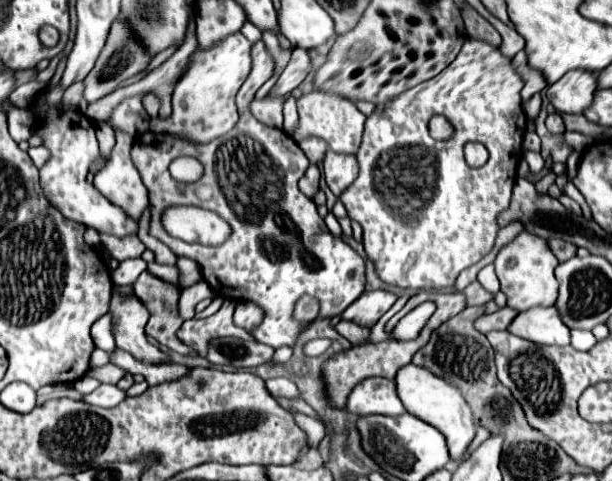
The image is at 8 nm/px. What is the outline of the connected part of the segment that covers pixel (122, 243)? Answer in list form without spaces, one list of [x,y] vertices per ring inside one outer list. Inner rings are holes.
[[[100,234],[101,244],[109,251],[110,256],[119,262],[125,259],[139,258],[147,249],[137,235],[127,237],[113,237],[108,234]]]

